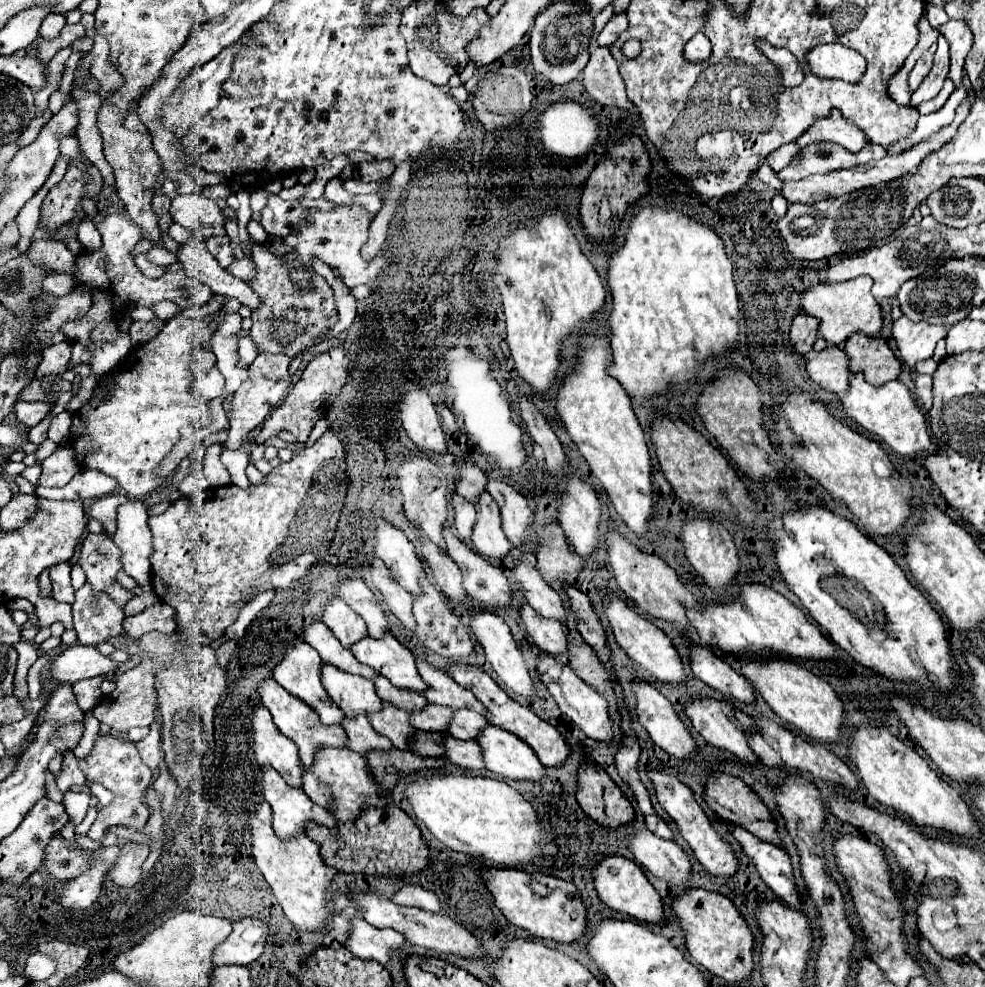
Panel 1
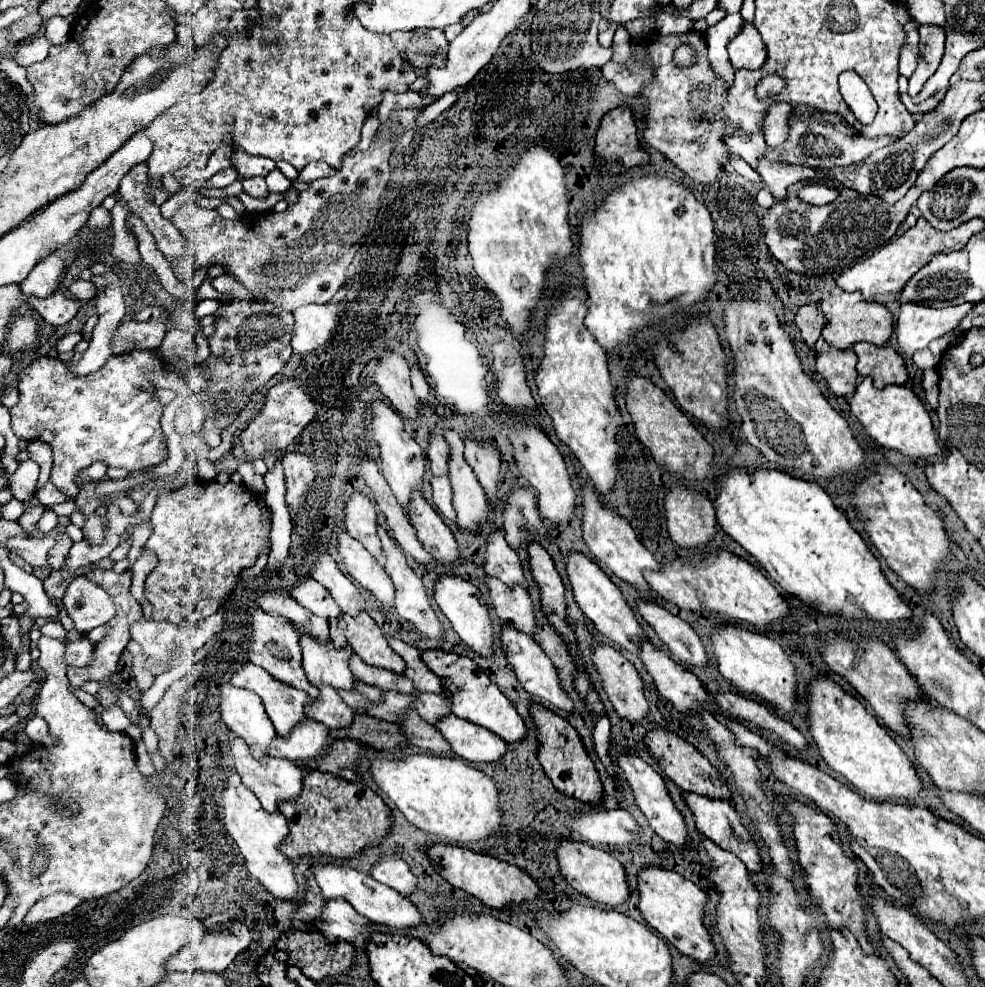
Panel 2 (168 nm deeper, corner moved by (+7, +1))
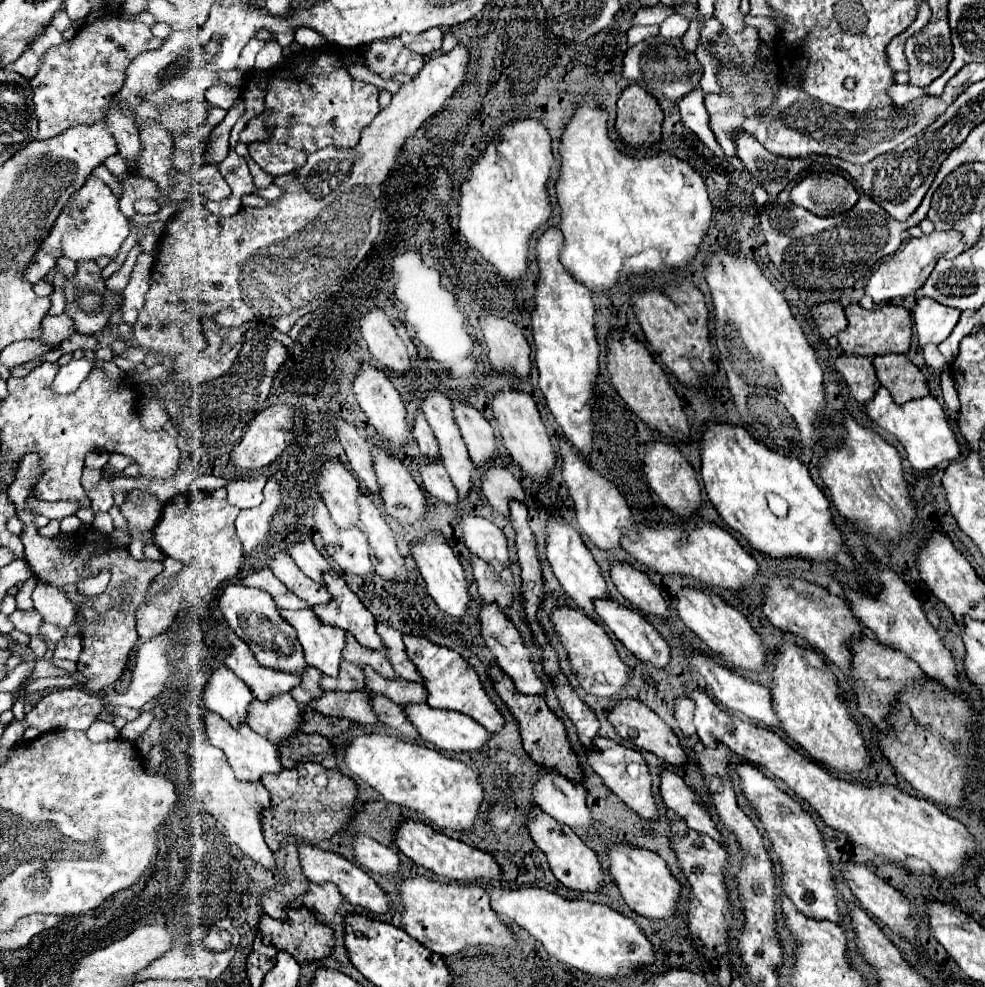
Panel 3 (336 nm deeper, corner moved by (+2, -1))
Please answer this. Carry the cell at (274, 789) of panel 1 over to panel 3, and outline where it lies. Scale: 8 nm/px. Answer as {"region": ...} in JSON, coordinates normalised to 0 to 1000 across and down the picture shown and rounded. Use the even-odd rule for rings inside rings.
{"region":[[[212,719],[206,721],[206,734],[208,734],[208,742],[210,742],[210,748],[214,750],[214,754],[228,762],[230,772],[235,774],[241,790],[261,792],[261,788],[269,782],[285,782],[279,754],[273,752],[271,748],[263,746],[261,742],[257,742],[251,734],[243,734],[243,738],[237,738],[230,729],[224,729],[224,725],[220,725],[218,721],[212,721]]]}

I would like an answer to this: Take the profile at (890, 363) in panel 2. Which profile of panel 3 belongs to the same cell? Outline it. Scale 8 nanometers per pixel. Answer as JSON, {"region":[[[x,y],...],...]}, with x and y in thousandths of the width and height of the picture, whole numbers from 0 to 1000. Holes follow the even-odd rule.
{"region":[[[901,359],[886,363],[892,389],[898,391],[911,409],[931,405],[943,399],[941,383],[921,365],[919,359]]]}

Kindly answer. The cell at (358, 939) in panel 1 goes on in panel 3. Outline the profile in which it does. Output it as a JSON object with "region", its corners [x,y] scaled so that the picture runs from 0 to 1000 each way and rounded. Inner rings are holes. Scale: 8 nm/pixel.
{"region":[[[314,894],[314,900],[310,906],[306,906],[304,910],[299,910],[295,916],[297,918],[306,918],[310,916],[314,922],[318,922],[322,928],[322,932],[326,932],[328,936],[336,936],[338,926],[342,924],[342,918],[348,914],[350,910],[342,904],[342,900],[338,900],[338,896],[328,894],[328,896],[318,896]]]}

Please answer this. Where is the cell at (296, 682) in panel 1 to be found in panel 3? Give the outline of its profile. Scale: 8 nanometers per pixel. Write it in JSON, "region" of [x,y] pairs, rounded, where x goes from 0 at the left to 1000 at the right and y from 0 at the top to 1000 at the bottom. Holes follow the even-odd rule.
{"region":[[[232,592],[222,606],[222,618],[226,620],[237,640],[241,640],[241,644],[249,652],[253,652],[253,657],[257,659],[259,667],[265,673],[287,681],[297,681],[297,683],[306,683],[310,679],[310,667],[306,661],[308,657],[297,640],[297,634],[285,628],[285,622],[281,620],[283,616],[279,608],[275,608],[275,602],[247,592]]]}

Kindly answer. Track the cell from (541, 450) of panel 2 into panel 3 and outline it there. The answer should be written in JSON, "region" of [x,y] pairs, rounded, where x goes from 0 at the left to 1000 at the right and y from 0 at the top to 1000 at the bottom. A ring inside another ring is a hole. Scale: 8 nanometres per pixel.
{"region":[[[509,393],[507,397],[503,397],[503,401],[498,405],[498,413],[503,417],[511,450],[513,450],[515,458],[519,460],[519,464],[529,472],[529,476],[537,484],[541,484],[545,488],[553,488],[559,482],[559,474],[563,472],[563,456],[559,452],[559,446],[553,438],[545,409],[539,403],[539,399],[525,397],[521,393]]]}

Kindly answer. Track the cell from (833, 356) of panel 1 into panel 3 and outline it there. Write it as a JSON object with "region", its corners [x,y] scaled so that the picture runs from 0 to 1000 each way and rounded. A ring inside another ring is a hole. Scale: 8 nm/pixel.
{"region":[[[852,361],[848,367],[854,381],[860,385],[860,391],[864,395],[864,401],[870,407],[880,407],[888,401],[890,393],[890,379],[886,373],[884,361]]]}

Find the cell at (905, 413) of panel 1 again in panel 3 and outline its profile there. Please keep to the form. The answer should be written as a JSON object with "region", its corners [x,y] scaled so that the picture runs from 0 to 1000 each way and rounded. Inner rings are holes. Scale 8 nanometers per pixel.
{"region":[[[892,393],[888,403],[880,409],[880,419],[886,428],[903,436],[917,450],[927,476],[945,476],[955,468],[965,468],[976,462],[976,452],[961,428],[961,419],[947,401],[939,401],[915,411],[905,405],[905,399],[898,393]]]}

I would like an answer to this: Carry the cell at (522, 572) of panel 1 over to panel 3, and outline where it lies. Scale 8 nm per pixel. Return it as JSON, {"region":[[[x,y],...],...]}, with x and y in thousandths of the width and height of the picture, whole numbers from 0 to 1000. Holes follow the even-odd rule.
{"region":[[[470,521],[464,527],[464,531],[470,537],[472,553],[480,561],[484,561],[488,567],[496,569],[505,578],[517,573],[515,547],[501,529],[496,529],[494,525],[486,525],[482,521]]]}

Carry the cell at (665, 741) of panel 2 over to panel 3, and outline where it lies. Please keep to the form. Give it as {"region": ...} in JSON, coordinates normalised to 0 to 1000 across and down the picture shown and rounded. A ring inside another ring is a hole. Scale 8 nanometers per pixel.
{"region":[[[632,707],[632,709],[624,709],[624,715],[616,721],[616,729],[620,732],[620,736],[624,738],[624,742],[637,750],[639,754],[643,754],[645,758],[653,758],[657,762],[667,764],[671,770],[679,772],[681,776],[691,776],[695,772],[695,762],[689,756],[687,746],[683,744],[683,740],[661,719],[657,717],[653,711],[645,709],[645,707]]]}

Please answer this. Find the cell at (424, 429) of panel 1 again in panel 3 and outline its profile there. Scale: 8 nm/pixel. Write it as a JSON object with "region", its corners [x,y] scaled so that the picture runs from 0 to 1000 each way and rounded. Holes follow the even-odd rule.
{"region":[[[387,312],[373,314],[364,322],[366,338],[385,371],[397,373],[401,379],[415,375],[415,361],[411,347],[401,338],[399,328]]]}

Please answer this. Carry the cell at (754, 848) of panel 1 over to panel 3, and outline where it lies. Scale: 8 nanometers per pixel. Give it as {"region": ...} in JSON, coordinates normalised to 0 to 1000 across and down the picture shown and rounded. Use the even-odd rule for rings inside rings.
{"region":[[[671,780],[671,794],[669,794],[669,804],[675,813],[677,819],[681,819],[699,839],[722,847],[724,851],[732,853],[732,845],[726,839],[724,831],[716,823],[710,804],[685,782],[681,780]]]}

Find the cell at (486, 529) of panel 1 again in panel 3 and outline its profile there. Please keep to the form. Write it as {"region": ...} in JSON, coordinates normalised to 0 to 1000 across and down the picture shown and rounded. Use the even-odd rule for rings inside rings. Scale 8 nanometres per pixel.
{"region":[[[440,393],[427,405],[425,413],[431,419],[436,432],[440,434],[440,440],[446,448],[448,468],[452,470],[466,503],[472,505],[478,496],[478,484],[480,484],[482,472],[474,460],[468,440],[464,438],[464,430],[460,430],[460,415],[458,415],[456,403]]]}

